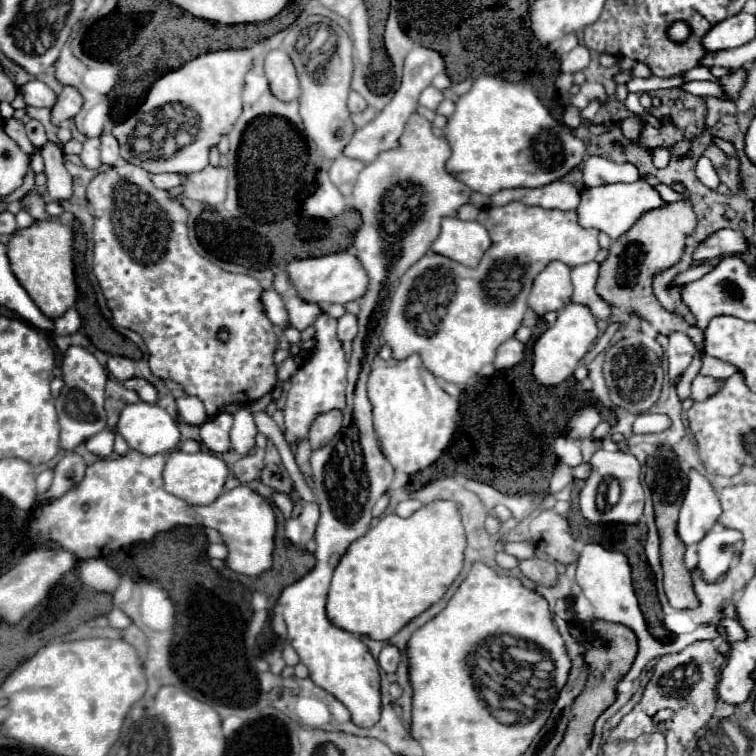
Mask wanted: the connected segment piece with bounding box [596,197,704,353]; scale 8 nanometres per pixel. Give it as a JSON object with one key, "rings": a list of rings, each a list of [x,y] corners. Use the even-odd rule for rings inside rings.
{"rings":[[[684,197],[682,201],[666,203],[656,211],[648,211],[648,215],[640,219],[640,223],[620,235],[620,239],[616,239],[610,247],[606,261],[600,265],[596,291],[608,303],[616,307],[630,307],[640,313],[660,335],[668,337],[672,331],[684,331],[694,341],[696,351],[704,353],[704,331],[696,325],[688,325],[682,317],[664,311],[652,293],[652,275],[680,261],[686,237],[694,231],[694,227],[696,215],[688,197]]]}

